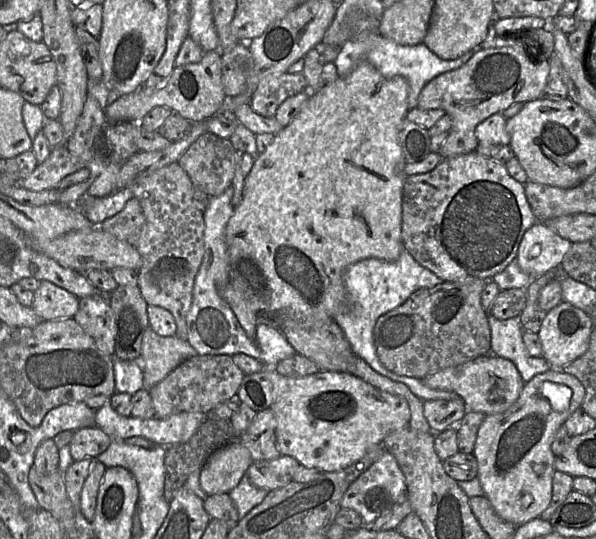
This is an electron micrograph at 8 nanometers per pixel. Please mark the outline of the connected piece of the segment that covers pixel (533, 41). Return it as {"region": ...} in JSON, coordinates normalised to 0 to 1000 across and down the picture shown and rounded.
{"region":[[[924,41],[923,48],[914,48],[901,56],[891,56],[876,67],[859,71],[864,63],[849,67],[834,65],[831,71],[831,87],[861,87],[872,89],[889,111],[911,113],[921,111],[930,96],[930,65]]]}

